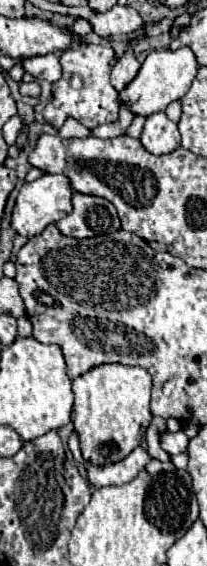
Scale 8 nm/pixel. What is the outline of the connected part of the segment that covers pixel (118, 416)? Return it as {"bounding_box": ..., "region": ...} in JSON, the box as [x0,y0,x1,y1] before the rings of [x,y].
{"bounding_box":[72,363,152,465],"region":[[[104,363],[92,367],[72,381],[72,391],[76,395],[72,423],[74,431],[78,433],[84,461],[94,465],[110,465],[122,461],[144,441],[146,429],[152,423],[150,389],[152,375],[146,369],[120,363]]]}

